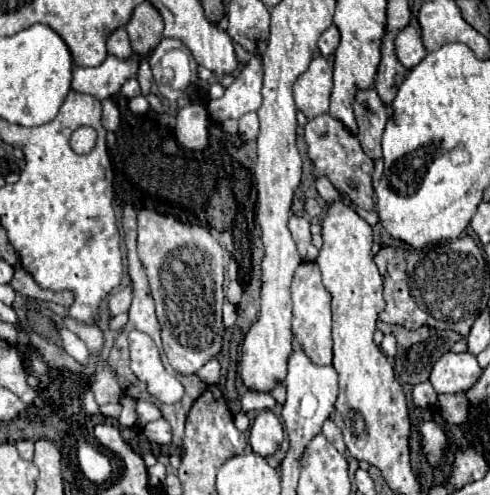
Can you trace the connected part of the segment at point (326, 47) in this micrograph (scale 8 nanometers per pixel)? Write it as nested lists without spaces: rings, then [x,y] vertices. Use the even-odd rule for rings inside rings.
[[[331,25],[331,27],[319,37],[319,51],[321,51],[321,55],[329,57],[331,53],[335,53],[335,49],[337,49],[337,45],[339,45],[339,39],[341,39],[341,35],[339,35],[337,27]]]

